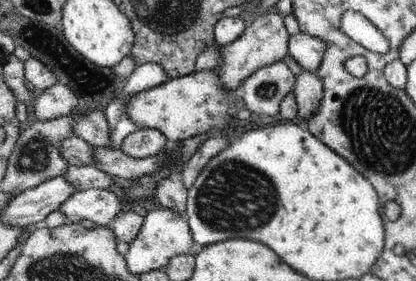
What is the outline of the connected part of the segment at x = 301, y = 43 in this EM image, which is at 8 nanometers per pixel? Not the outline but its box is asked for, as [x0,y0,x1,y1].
[288,31,326,73]

